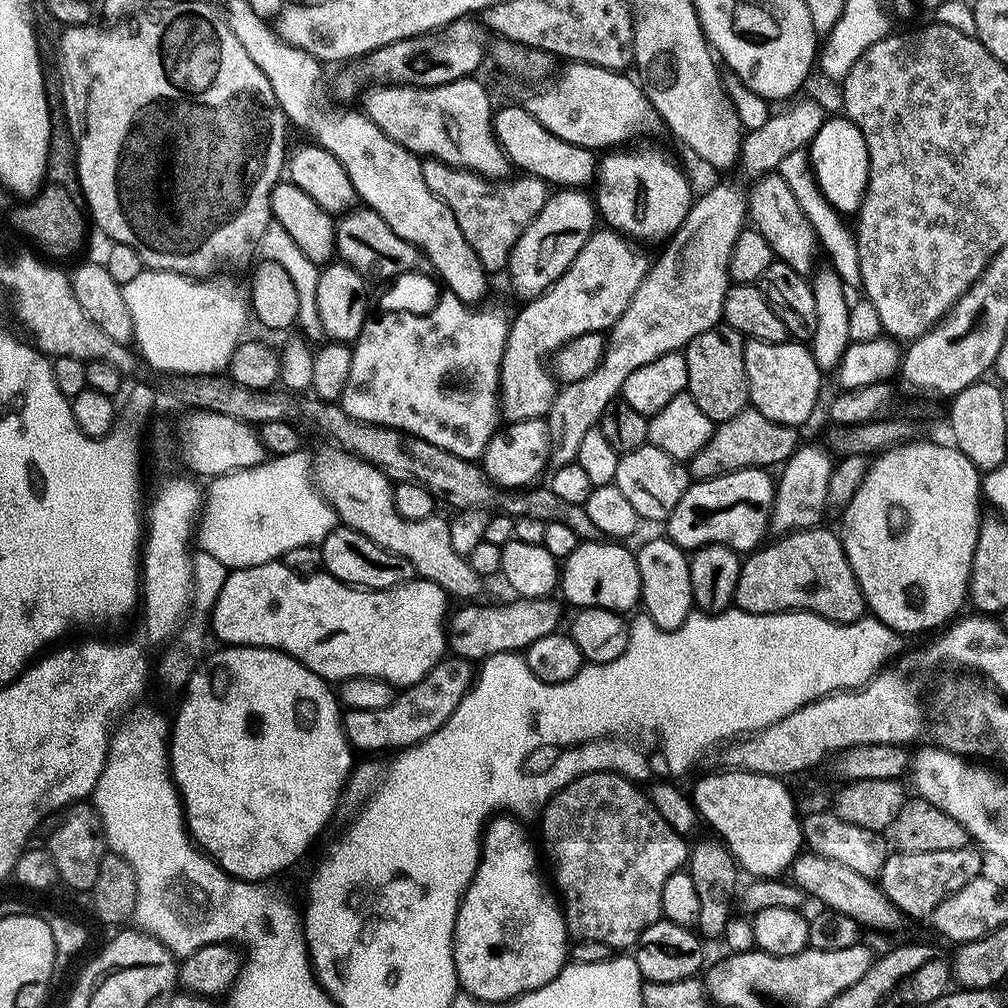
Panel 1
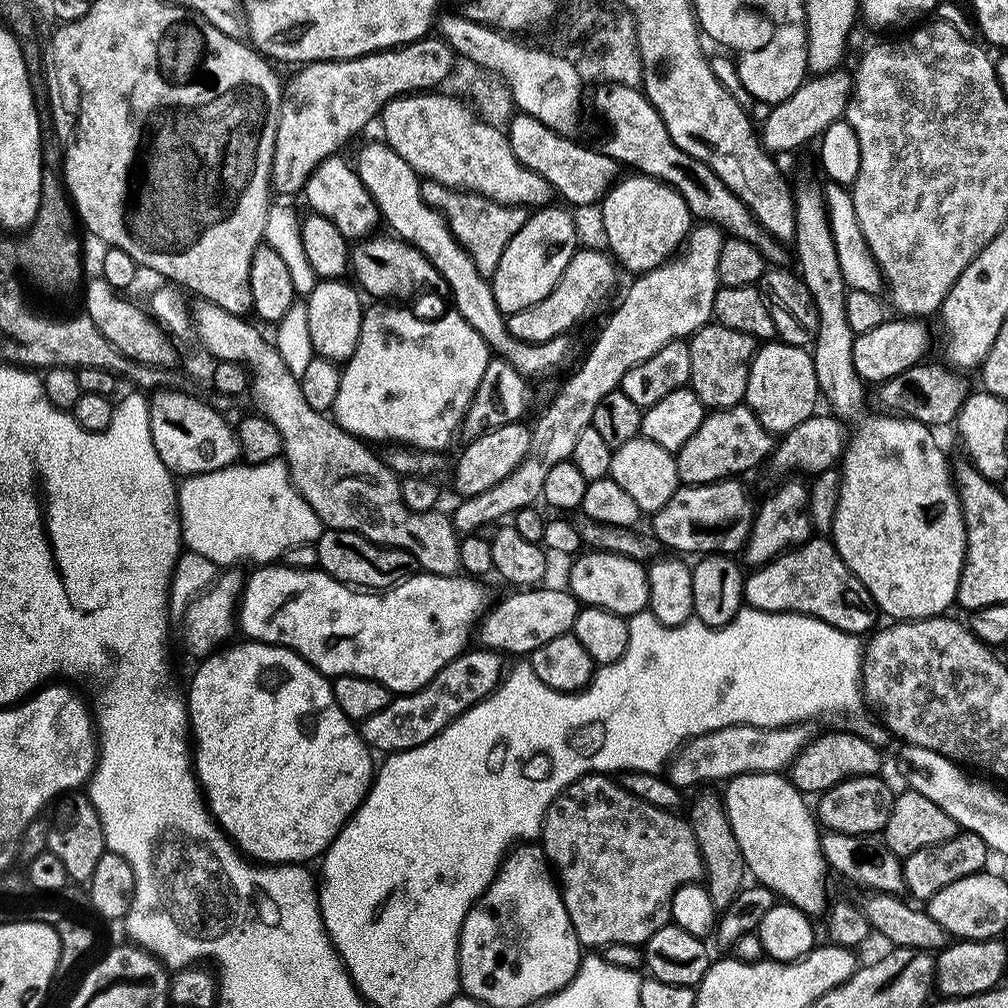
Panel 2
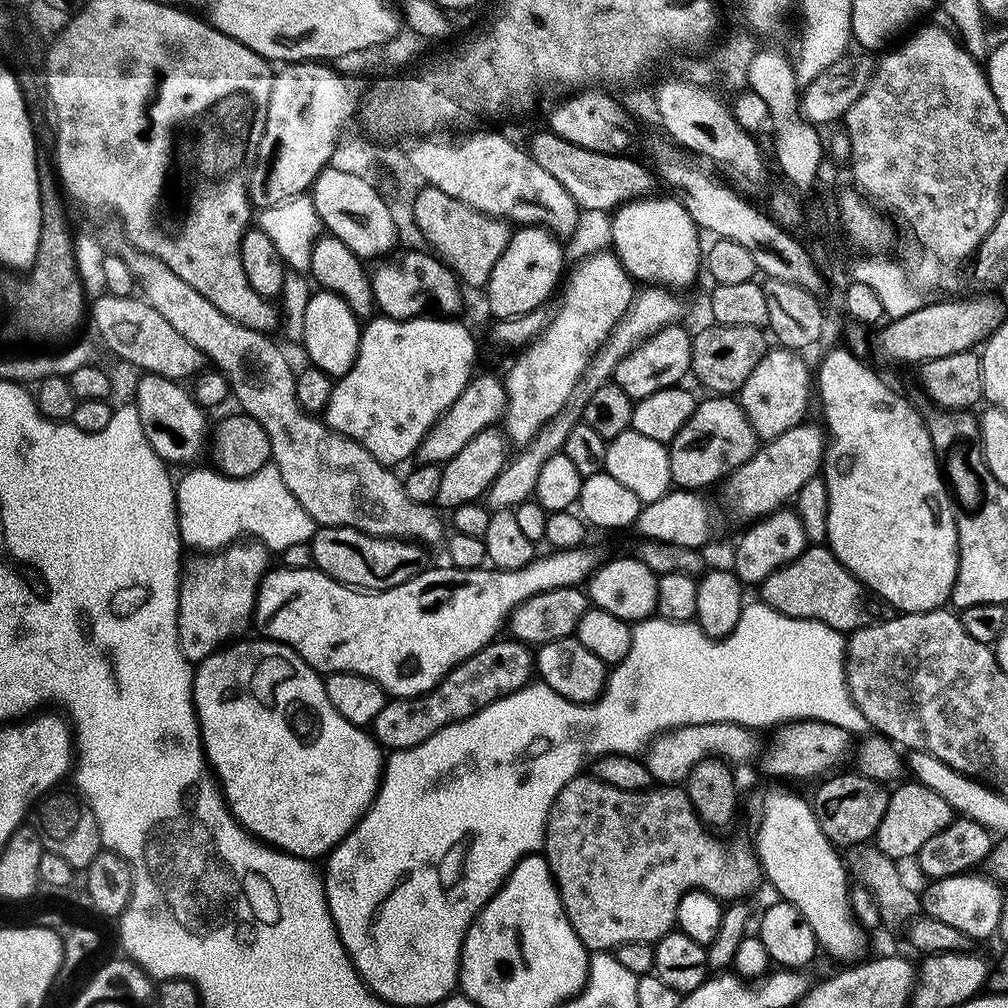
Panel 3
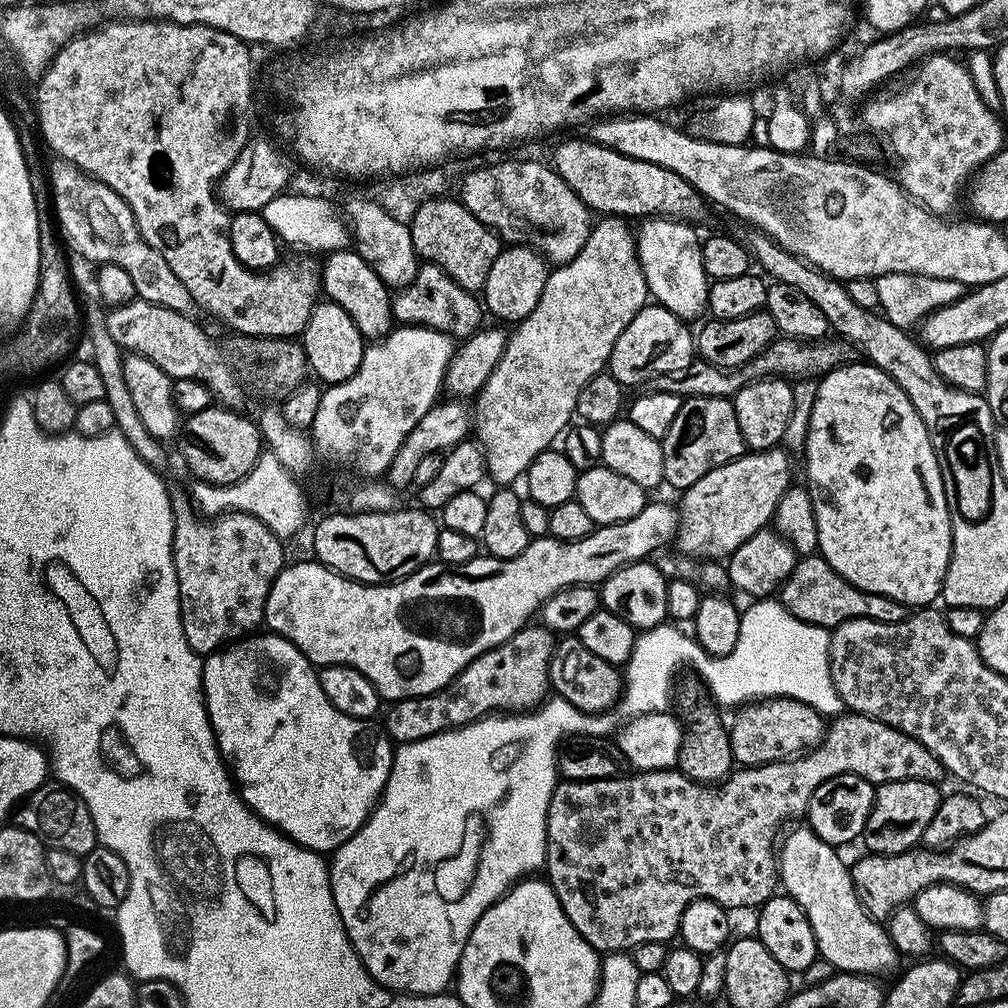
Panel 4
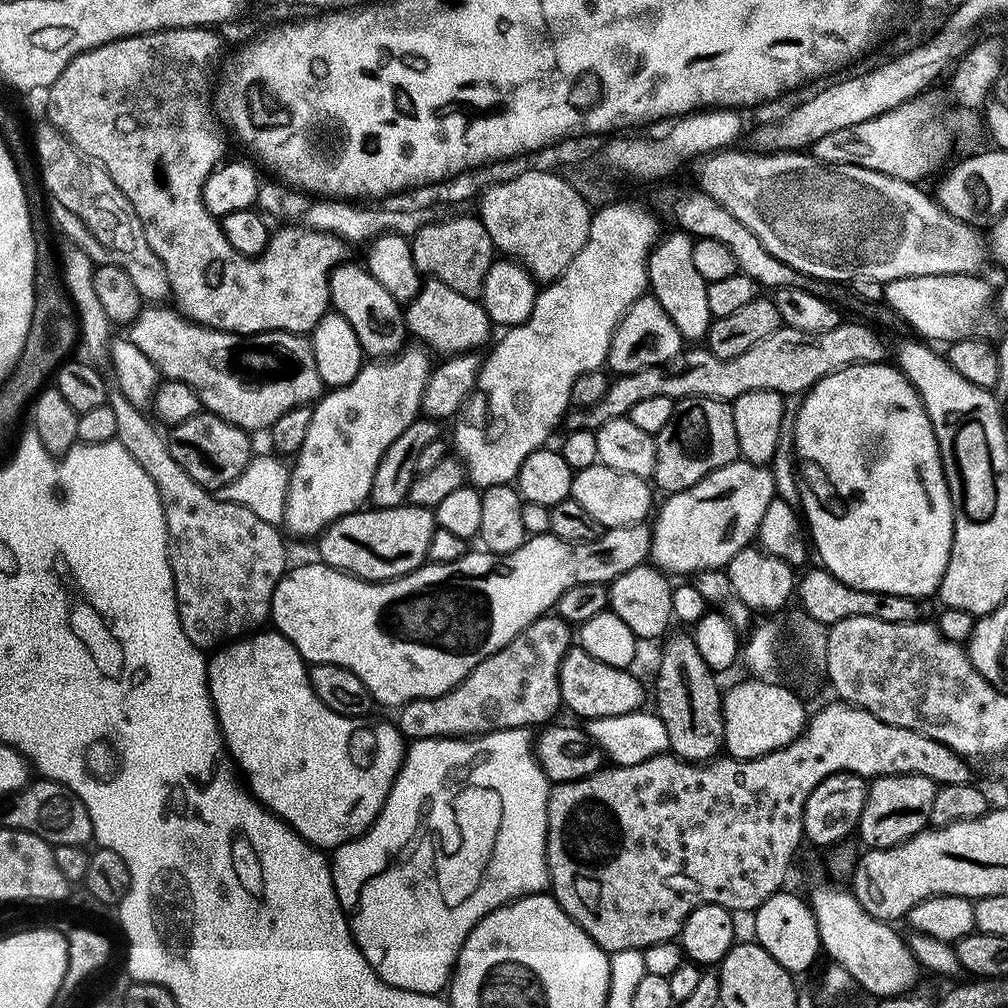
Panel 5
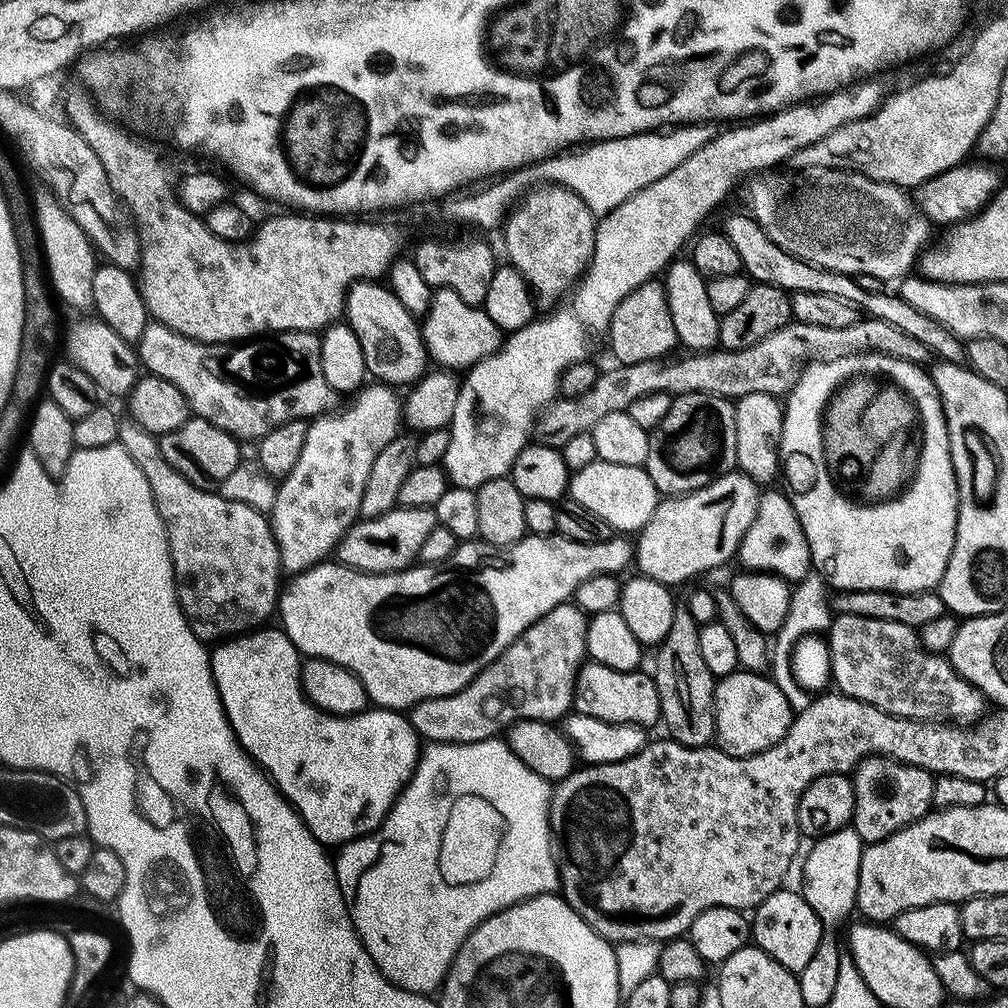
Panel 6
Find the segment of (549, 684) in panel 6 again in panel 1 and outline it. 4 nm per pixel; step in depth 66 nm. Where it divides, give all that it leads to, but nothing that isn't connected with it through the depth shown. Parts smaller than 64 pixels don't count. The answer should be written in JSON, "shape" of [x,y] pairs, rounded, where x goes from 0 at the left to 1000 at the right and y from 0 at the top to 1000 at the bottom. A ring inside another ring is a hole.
{"shape":[[[445,650],[435,656],[423,669],[423,673],[407,680],[406,683],[394,686],[387,700],[378,700],[376,704],[344,703],[339,713],[345,737],[354,747],[389,745],[392,747],[394,744],[418,738],[423,732],[427,732],[427,728],[438,724],[438,720],[446,716],[450,704],[454,704],[454,696],[458,696],[458,692],[469,678],[469,660],[454,651]]]}

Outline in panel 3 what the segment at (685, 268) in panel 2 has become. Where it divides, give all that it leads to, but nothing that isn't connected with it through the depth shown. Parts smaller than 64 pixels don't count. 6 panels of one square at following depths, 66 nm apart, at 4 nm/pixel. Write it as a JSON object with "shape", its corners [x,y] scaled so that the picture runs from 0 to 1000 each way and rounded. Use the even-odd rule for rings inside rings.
{"shape":[[[642,283],[636,285],[630,291],[629,296],[613,318],[609,326],[606,327],[601,338],[596,345],[590,349],[586,355],[584,363],[580,367],[575,379],[570,383],[570,387],[562,404],[554,410],[548,417],[544,418],[539,425],[501,461],[494,474],[489,478],[484,487],[481,488],[480,496],[485,505],[492,507],[500,504],[510,504],[518,497],[525,495],[532,487],[534,469],[538,466],[539,459],[552,448],[559,445],[565,427],[571,420],[574,420],[581,399],[585,392],[593,387],[594,383],[604,380],[610,372],[613,359],[628,348],[632,341],[647,333],[654,326],[662,325],[665,321],[674,320],[679,310],[676,298],[672,291],[665,289],[658,283]]]}

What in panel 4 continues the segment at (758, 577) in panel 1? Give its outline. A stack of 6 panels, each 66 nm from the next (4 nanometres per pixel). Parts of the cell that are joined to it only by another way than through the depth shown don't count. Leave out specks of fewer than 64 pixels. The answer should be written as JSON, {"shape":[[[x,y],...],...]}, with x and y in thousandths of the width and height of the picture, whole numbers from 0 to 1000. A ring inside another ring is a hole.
{"shape":[[[813,550],[791,555],[788,565],[774,583],[772,594],[788,613],[822,625],[840,615],[866,615],[890,619],[903,609],[902,600],[851,585],[851,581],[839,577],[839,573],[835,573],[835,569],[831,569],[831,565],[827,565],[827,562],[823,562],[823,558],[819,558]]]}

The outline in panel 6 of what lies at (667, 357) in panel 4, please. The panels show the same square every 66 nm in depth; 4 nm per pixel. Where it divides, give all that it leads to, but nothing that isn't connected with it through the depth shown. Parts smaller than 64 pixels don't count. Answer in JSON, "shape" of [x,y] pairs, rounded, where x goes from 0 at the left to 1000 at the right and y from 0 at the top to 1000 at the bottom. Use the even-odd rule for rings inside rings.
{"shape":[[[654,277],[643,278],[633,284],[633,288],[621,292],[621,296],[614,300],[609,308],[601,335],[608,351],[612,353],[610,356],[616,361],[641,359],[645,355],[662,353],[670,346],[667,344],[672,344],[673,338],[669,319],[665,315],[661,288]]]}

